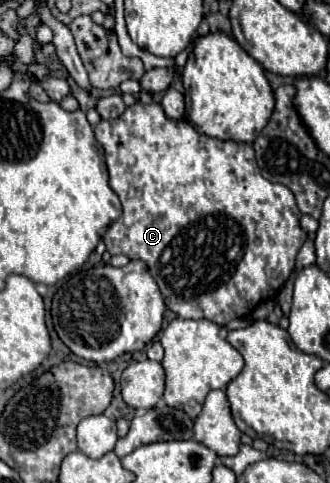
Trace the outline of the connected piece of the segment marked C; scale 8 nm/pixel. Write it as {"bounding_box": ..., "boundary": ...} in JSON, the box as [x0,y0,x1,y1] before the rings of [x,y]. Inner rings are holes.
{"bounding_box":[95,102,307,326],"boundary":[[[151,102],[151,104],[133,104],[129,106],[119,118],[115,120],[101,120],[95,126],[95,138],[97,142],[103,146],[105,150],[105,162],[109,162],[109,186],[113,188],[113,192],[119,196],[121,204],[123,204],[123,218],[115,220],[109,228],[107,234],[103,236],[105,246],[111,254],[125,254],[131,260],[131,252],[135,254],[135,258],[143,260],[149,264],[149,272],[155,278],[155,282],[161,288],[163,300],[167,304],[169,310],[173,310],[175,314],[179,314],[181,318],[207,318],[219,326],[225,326],[227,322],[235,320],[235,318],[243,318],[249,316],[251,310],[265,298],[273,296],[287,280],[289,276],[295,272],[295,260],[297,260],[297,252],[303,246],[303,242],[307,240],[305,230],[301,230],[299,226],[299,218],[301,212],[295,204],[295,198],[291,194],[291,190],[283,184],[273,184],[269,180],[265,180],[259,172],[259,166],[255,162],[255,152],[253,146],[249,144],[237,144],[237,142],[221,142],[217,138],[209,138],[205,134],[199,134],[191,122],[187,120],[171,120],[167,118],[167,114],[163,112],[161,104]]]}

